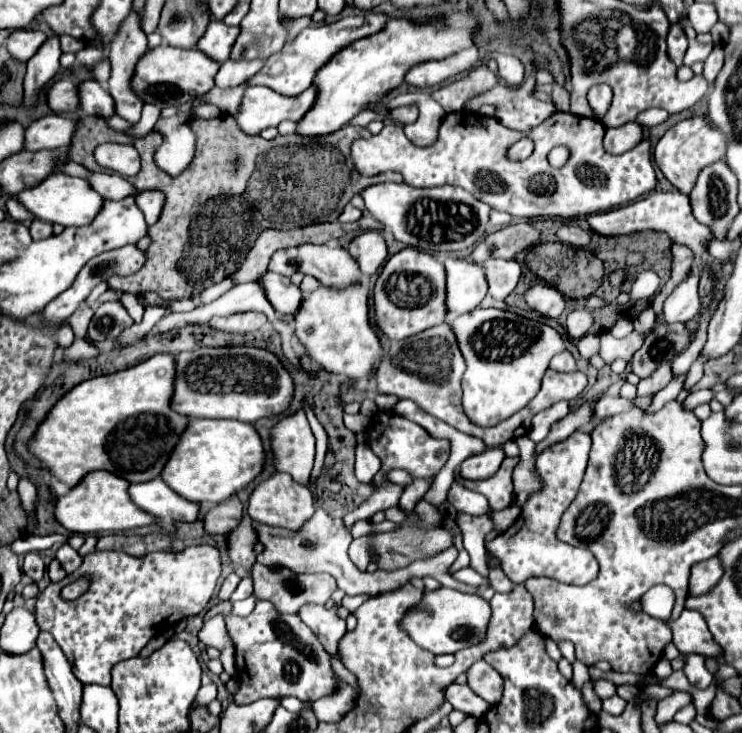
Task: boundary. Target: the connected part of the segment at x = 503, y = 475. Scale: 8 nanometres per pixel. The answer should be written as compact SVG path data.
M519 456L515 458L505 458L501 470L487 478L487 480L465 480L463 478L463 486L473 490L473 492L479 492L483 494L487 500L489 500L489 508L491 510L503 510L507 506L513 504L513 480L511 480L511 474L513 474L513 468L519 464Z

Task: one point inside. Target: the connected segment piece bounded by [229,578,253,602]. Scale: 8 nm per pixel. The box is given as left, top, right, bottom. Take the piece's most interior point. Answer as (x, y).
(245, 589)

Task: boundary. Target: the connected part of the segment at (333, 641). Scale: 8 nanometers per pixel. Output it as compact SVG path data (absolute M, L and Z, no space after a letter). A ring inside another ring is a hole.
M307 604L299 610L299 618L317 634L317 638L323 642L325 650L339 660L337 654L337 642L343 638L345 630L345 620L337 618L335 610L327 610L325 606L319 604Z

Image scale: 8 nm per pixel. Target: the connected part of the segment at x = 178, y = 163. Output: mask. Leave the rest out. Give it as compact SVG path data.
M191 112L185 116L161 118L155 124L155 130L165 136L165 142L154 154L155 163L173 177L189 166L195 154L195 134L189 128L189 120L193 116L195 114Z

